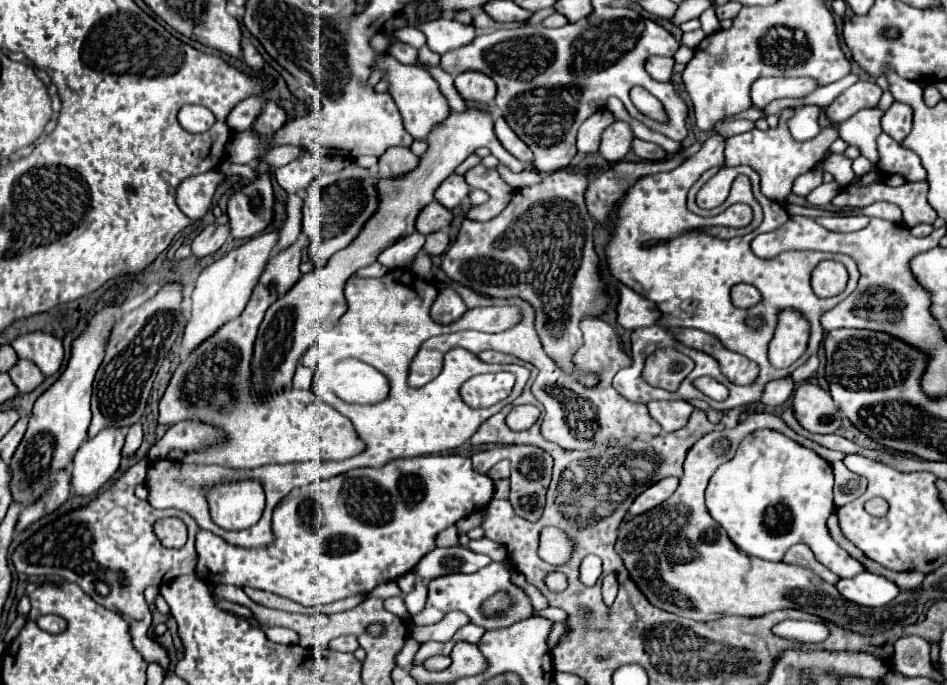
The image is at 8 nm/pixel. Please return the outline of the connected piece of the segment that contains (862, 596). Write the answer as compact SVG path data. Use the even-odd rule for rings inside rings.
M861 572L851 580L853 580L853 602L861 606L885 606L899 594L899 588L879 574Z

